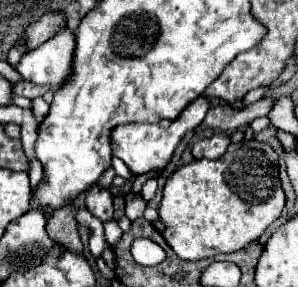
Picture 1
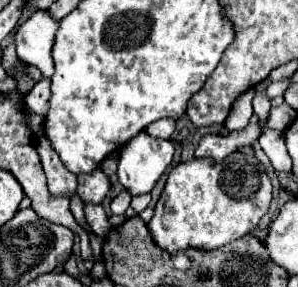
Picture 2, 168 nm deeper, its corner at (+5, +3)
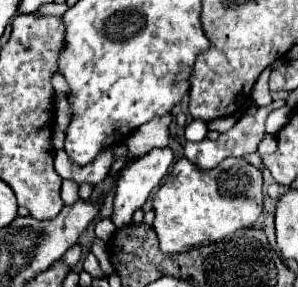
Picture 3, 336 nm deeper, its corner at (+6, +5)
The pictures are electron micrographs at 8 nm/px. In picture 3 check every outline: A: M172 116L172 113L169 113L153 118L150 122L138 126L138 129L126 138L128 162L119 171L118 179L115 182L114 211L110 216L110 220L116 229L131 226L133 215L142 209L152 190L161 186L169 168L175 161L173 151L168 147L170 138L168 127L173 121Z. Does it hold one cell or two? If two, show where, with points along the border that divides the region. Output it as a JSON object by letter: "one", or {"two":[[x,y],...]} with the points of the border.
{"A":{"two":[[167,147],[154,148],[140,157],[128,161]]}}

